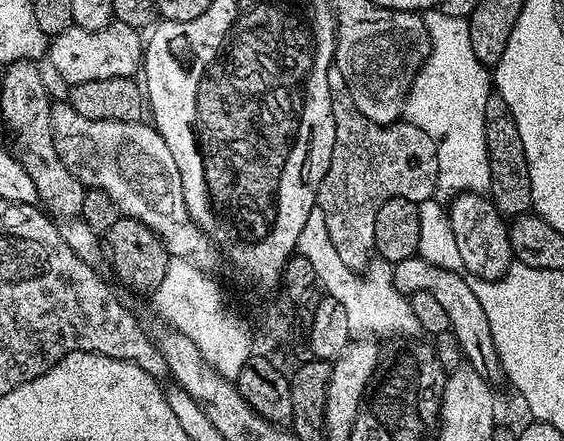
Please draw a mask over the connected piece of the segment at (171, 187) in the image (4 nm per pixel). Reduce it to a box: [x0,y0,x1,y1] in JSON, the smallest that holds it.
[51,105,220,272]

